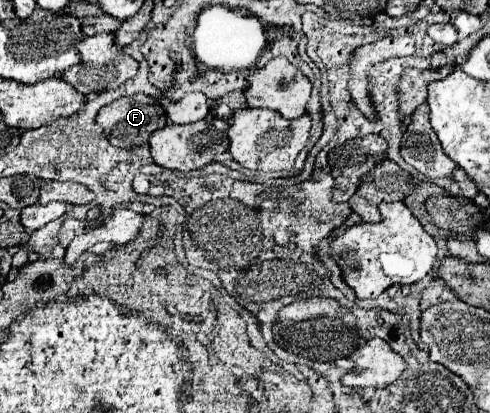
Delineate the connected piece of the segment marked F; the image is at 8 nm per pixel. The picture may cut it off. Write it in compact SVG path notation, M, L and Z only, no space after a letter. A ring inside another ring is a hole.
M140 93L140 95L122 97L118 101L112 101L112 103L104 105L96 115L96 123L104 129L104 135L108 137L108 143L112 143L114 147L132 149L132 147L138 147L138 145L146 143L150 133L156 131L156 129L162 129L168 123L168 119L166 119L166 113L164 113L162 105L158 103L158 99Z

